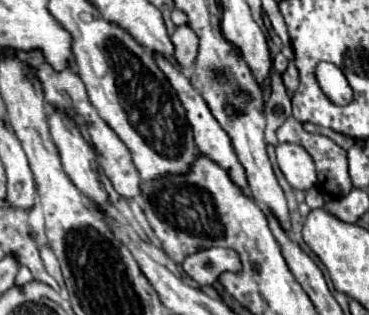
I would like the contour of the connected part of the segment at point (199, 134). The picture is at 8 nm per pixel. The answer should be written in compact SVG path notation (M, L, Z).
M154 53L154 59L156 59L158 67L162 69L162 73L166 75L168 83L174 87L178 99L182 101L182 107L186 109L186 117L188 117L188 123L190 123L190 127L192 127L192 131L194 131L194 143L196 143L198 151L200 151L202 155L210 157L212 161L216 161L220 167L224 167L224 169L228 171L228 175L232 177L232 181L234 181L238 187L242 187L242 189L246 191L246 189L248 189L248 187L246 187L246 175L244 175L244 171L242 171L242 165L238 163L238 157L234 155L230 137L226 135L226 131L222 131L222 127L218 125L218 121L212 117L212 113L210 113L210 109L206 107L206 101L202 99L202 95L192 87L190 79L182 73L182 69L176 67L170 59L166 59L166 57L158 55L158 53Z

